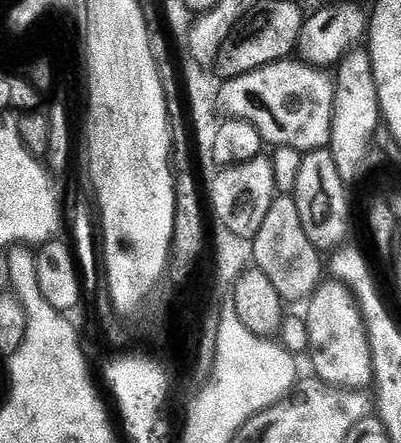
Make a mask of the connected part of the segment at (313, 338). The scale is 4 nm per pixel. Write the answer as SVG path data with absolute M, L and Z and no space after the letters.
M325 282L309 297L307 307L303 319L309 335L308 355L313 356L316 378L336 389L364 390L370 387L373 384L373 359L369 335L352 292L343 284Z

